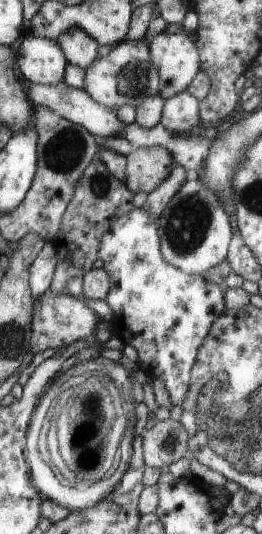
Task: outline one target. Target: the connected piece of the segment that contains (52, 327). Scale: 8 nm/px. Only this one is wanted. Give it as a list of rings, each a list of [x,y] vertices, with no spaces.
[[[49,288],[47,292],[43,292],[43,296],[39,296],[34,302],[29,357],[47,348],[57,350],[95,335],[100,326],[100,320],[100,317],[85,304],[84,300],[79,300],[68,293],[57,294]]]

